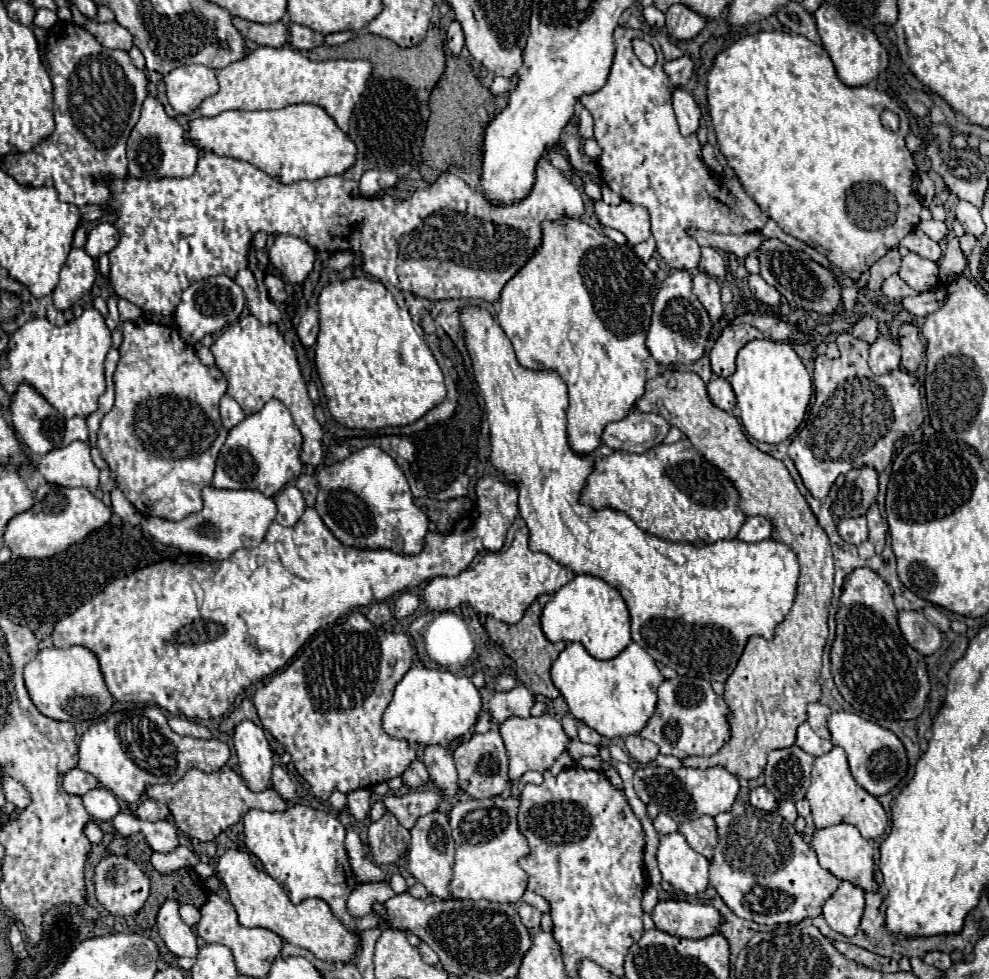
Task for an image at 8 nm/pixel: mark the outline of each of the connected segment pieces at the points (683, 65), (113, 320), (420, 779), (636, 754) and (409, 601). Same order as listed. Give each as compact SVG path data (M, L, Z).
M688 54L666 62L664 68L666 68L666 74L670 76L672 86L686 86L688 80L692 78L692 74L694 74L694 62Z
M114 292L108 299L108 316L106 316L106 326L110 328L110 330L114 330L116 328L116 324L118 324L118 310L116 310L116 294Z
M414 760L414 764L410 764L410 768L402 774L402 780L410 788L420 788L428 782L428 770L420 760Z
M638 734L626 738L626 750L640 764L650 764L654 760L654 756L658 754L658 746L654 742L638 736Z
M402 594L396 602L394 602L394 618L396 620L402 620L402 618L408 618L416 608L418 608L420 600L414 596L414 594Z

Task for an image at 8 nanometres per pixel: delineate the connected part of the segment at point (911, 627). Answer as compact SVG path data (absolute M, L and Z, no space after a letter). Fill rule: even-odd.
M900 612L898 614L898 624L900 624L900 630L904 634L904 638L908 640L908 644L918 650L920 654L928 656L928 654L934 654L940 644L942 644L942 632L932 626L922 612Z

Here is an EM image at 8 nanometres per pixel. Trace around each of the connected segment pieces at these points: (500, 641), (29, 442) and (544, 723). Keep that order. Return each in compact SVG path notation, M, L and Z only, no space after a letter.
M540 596L536 598L530 608L524 612L524 618L518 624L508 626L506 622L500 622L496 618L488 618L486 620L486 632L488 636L512 658L512 662L516 664L516 676L518 680L534 694L534 696L544 696L548 700L556 700L560 696L560 692L554 688L552 680L550 680L550 666L556 660L556 656L560 654L560 646L552 644L544 632L542 632L542 624L540 624L540 616L542 610L546 606L546 602L550 600L550 596Z
M20 384L14 394L10 394L10 420L22 442L30 448L34 454L46 454L54 448L62 448L74 440L82 440L88 444L88 428L86 428L86 418L72 416L64 418L58 414L58 410L46 402L46 398L36 392L30 384Z
M542 714L538 718L510 718L506 724L500 724L500 734L510 758L510 780L518 780L528 770L546 772L570 742L562 728L562 722L550 714Z

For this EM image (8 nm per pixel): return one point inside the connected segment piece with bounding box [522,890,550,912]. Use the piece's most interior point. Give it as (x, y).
(530, 898)

